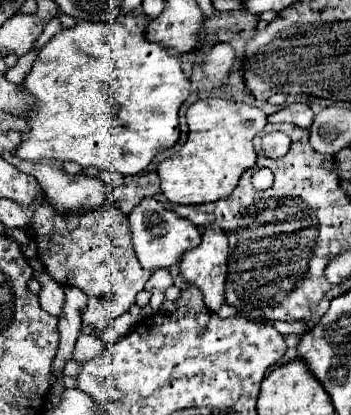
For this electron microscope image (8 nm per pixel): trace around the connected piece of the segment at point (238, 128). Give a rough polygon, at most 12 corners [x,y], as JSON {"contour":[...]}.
{"contour":[[203,98],[157,166],[173,204],[229,196],[257,160],[257,106]]}

